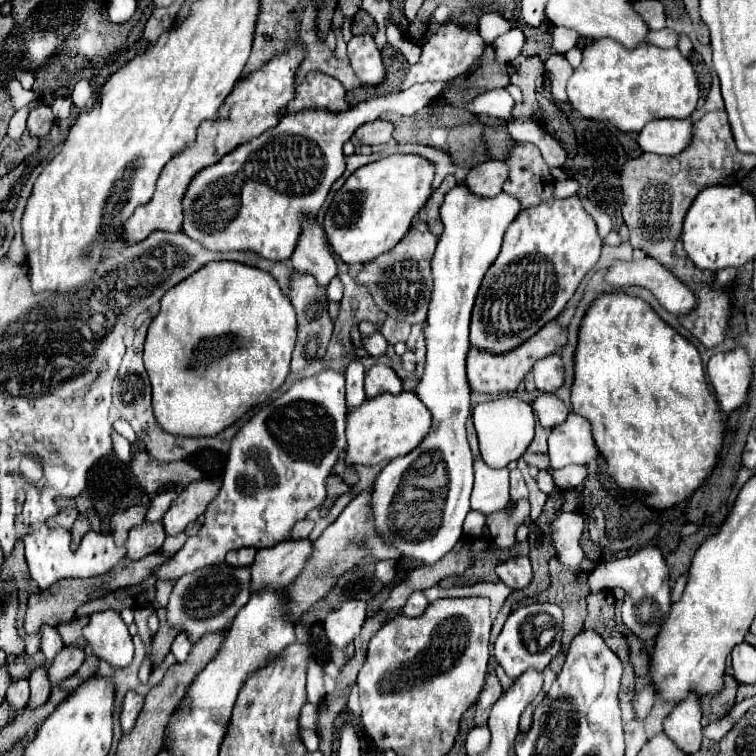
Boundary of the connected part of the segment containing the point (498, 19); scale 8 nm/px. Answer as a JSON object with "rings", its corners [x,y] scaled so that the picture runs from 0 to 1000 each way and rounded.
{"rings":[[[640,17],[635,22],[632,41],[635,41],[635,46],[638,46],[638,52],[643,57],[651,57],[656,49],[661,49],[661,46],[675,41],[675,30],[664,20],[659,20],[659,17]]]}

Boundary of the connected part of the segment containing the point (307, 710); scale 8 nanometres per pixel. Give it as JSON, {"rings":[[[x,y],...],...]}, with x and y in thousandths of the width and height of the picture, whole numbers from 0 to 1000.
{"rings":[[[405,930],[405,933],[399,935],[399,943],[397,943],[397,962],[418,964],[418,956],[421,956],[421,940],[418,940],[418,933]]]}

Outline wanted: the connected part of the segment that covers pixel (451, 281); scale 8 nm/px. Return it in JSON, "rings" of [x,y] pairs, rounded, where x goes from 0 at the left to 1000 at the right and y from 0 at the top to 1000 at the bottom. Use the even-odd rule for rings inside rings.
{"rings":[[[603,245],[601,250],[595,250],[582,274],[587,306],[579,316],[579,327],[571,340],[574,372],[571,372],[571,390],[566,403],[563,435],[561,435],[563,485],[556,504],[548,512],[548,520],[558,528],[558,533],[571,546],[569,575],[563,575],[563,581],[558,581],[558,589],[542,597],[542,602],[519,607],[497,631],[495,652],[492,652],[495,689],[497,689],[497,697],[505,702],[508,713],[521,724],[526,724],[532,734],[561,745],[577,745],[601,724],[601,702],[611,702],[611,679],[622,676],[622,649],[627,636],[627,620],[624,620],[622,589],[616,581],[616,552],[622,546],[622,509],[616,501],[616,464],[622,462],[619,433],[622,433],[622,417],[624,417],[627,396],[638,374],[638,366],[659,340],[667,306],[683,290],[685,282],[688,282],[688,269],[679,259],[664,254],[652,262],[630,261],[622,253],[616,253],[616,245]]]}

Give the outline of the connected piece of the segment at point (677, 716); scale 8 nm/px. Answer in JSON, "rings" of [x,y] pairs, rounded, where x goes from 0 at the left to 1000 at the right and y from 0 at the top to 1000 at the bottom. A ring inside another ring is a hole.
{"rings":[[[910,919],[907,927],[897,930],[892,940],[878,954],[881,972],[907,996],[918,996],[926,991],[929,980],[929,943],[921,919]]]}

